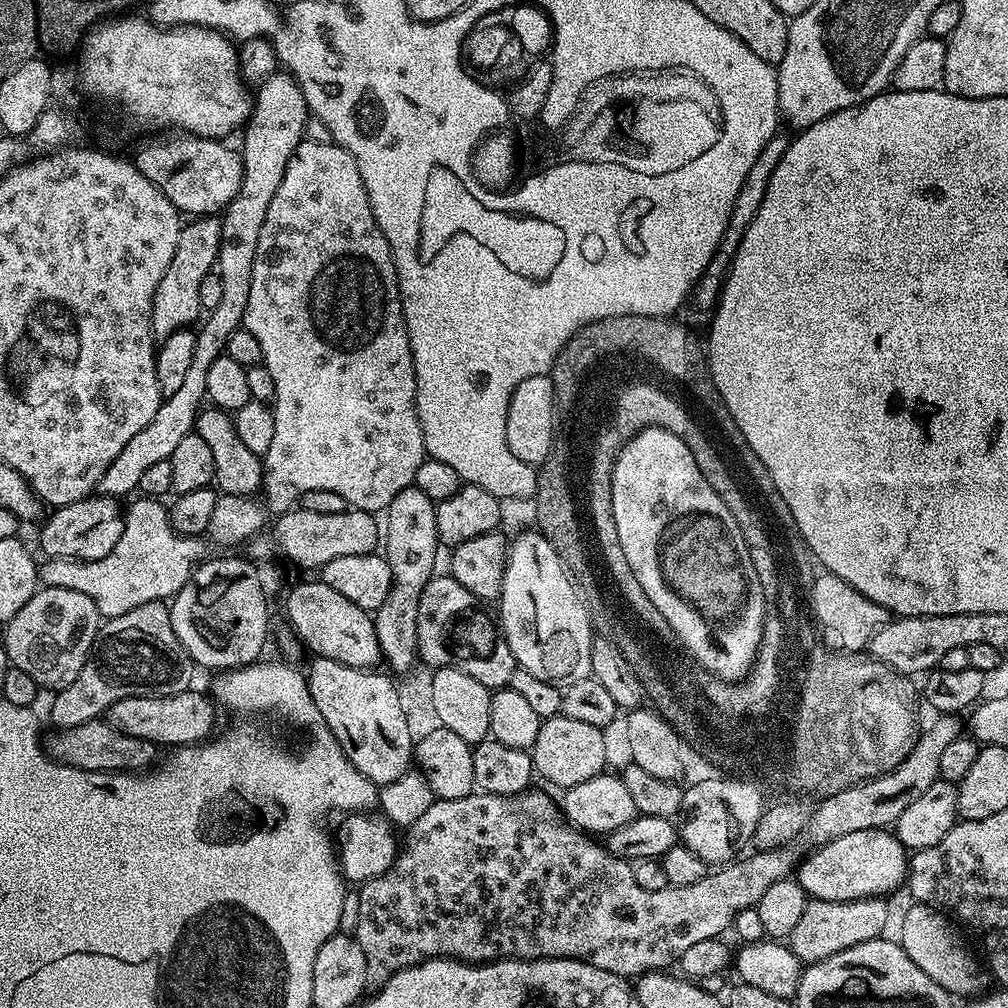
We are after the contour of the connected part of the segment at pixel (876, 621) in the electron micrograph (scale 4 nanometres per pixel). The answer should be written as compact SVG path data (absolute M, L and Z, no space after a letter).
M827 570L821 571L813 579L810 595L812 595L810 612L822 633L823 641L836 650L859 653L867 649L870 638L874 638L874 634L878 634L878 630L882 630L882 626L886 626L890 619L887 608L883 608L878 602L850 586L850 582L838 578Z

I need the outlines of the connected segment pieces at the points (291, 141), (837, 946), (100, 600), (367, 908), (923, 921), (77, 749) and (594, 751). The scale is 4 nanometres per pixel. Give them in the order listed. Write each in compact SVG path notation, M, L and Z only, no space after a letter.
M272 72L255 89L252 117L242 129L242 186L238 186L238 194L234 194L220 220L222 238L215 271L222 282L222 299L218 306L210 309L199 325L194 359L190 362L186 379L178 385L174 394L167 396L161 403L158 414L154 414L154 418L150 418L150 422L142 426L142 430L138 430L138 434L134 434L130 442L126 442L122 454L118 454L118 458L110 462L106 474L102 474L98 488L103 495L113 498L125 498L128 495L131 497L131 492L135 493L139 489L146 469L157 462L169 460L174 449L182 443L182 438L193 435L196 417L206 404L206 374L210 371L210 365L214 363L214 358L225 355L230 334L234 334L234 330L241 328L244 323L246 302L250 302L250 278L254 278L254 254L258 250L258 234L262 234L262 222L266 222L266 210L270 210L270 201L273 200L278 186L282 186L286 166L290 166L294 150L298 150L301 140L305 139L309 119L308 103L300 89L300 83L291 72Z
M867 896L865 900L817 900L813 899L803 911L798 926L794 926L790 946L796 957L805 965L817 964L850 946L880 938L885 925L889 901L879 896Z
M133 499L133 504L127 505L122 538L118 538L114 550L110 550L106 558L48 558L39 565L39 579L49 588L78 590L78 594L86 594L86 598L98 606L101 617L104 618L121 616L146 602L164 602L175 597L205 559L205 541L199 536L184 536L177 532L170 519L169 509L165 505L163 508L159 499L139 499Z
M940 714L935 719L936 721L925 732L923 729L917 735L916 744L910 750L909 756L896 768L862 784L842 789L840 793L833 796L823 797L817 803L820 805L811 809L806 826L800 831L798 843L785 844L782 848L765 848L753 851L753 856L748 856L745 860L737 859L735 862L717 867L715 870L709 871L700 881L688 886L678 885L676 887L669 886L662 890L642 890L642 886L638 886L637 880L634 879L632 864L623 860L621 856L616 856L613 852L608 851L601 841L600 844L596 841L599 839L573 828L571 824L561 819L561 805L557 801L555 804L544 792L529 790L520 792L516 796L495 796L489 792L473 790L466 798L435 799L430 808L426 810L426 814L423 814L422 818L406 828L408 837L405 840L403 837L396 863L391 864L381 876L376 876L373 880L363 881L359 885L360 905L358 906L358 922L354 929L354 935L357 942L362 946L362 954L366 954L369 981L383 982L390 979L395 972L400 972L403 968L409 968L412 964L418 964L420 961L429 958L455 958L469 964L487 964L494 960L511 957L515 953L512 951L516 947L520 947L518 956L521 960L553 960L554 958L585 960L588 964L598 966L598 970L606 970L610 974L625 978L639 978L645 972L671 969L671 964L673 966L679 962L686 950L690 949L690 946L697 945L698 942L705 942L706 939L723 937L723 932L727 928L729 931L735 925L736 916L739 912L747 908L754 908L762 898L762 894L766 894L766 890L770 886L774 886L774 882L789 879L795 873L802 859L799 844L804 848L818 849L834 838L842 838L842 834L854 834L854 830L887 829L889 826L895 825L896 820L902 814L902 810L906 810L906 806L910 806L910 802L915 802L929 786L934 786L934 782L940 779L942 754L945 752L946 746L950 746L950 742L954 742L962 735L961 717L959 715Z
M915 903L906 917L902 946L911 961L932 981L946 989L949 995L970 998L985 989L988 978L950 919L947 913L931 905Z
M104 718L82 722L73 728L61 728L53 733L53 736L49 740L47 737L46 740L47 755L57 760L59 764L65 764L71 768L81 768L91 772L136 774L141 770L151 769L157 763L157 745L150 743L149 740L134 738L130 734L122 734L122 730L113 728Z
M559 716L547 717L538 730L538 738L531 746L532 767L544 780L557 784L560 790L578 786L578 782L586 782L590 778L601 775L605 771L604 763L608 760L608 744L604 741L606 734L603 727L590 725L589 722L575 721L574 718Z

